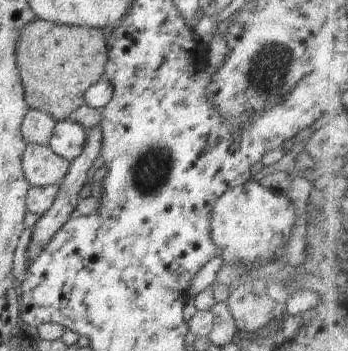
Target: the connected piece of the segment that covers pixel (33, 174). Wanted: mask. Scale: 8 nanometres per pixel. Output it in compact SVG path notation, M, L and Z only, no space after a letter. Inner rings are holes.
M27 143L22 156L22 168L31 187L45 188L59 184L69 170L70 162L55 154L49 145Z

